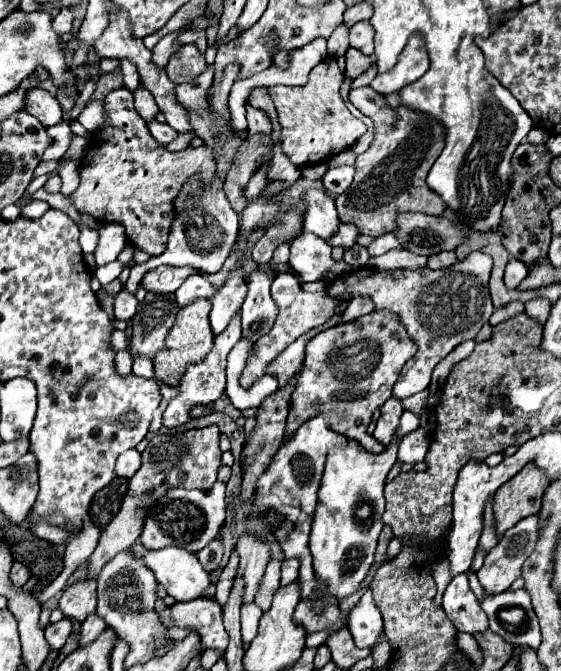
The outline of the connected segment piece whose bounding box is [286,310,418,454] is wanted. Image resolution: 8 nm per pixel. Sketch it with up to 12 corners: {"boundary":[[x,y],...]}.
{"boundary":[[374,310],[306,346],[286,436],[306,420],[366,432],[418,346]]}

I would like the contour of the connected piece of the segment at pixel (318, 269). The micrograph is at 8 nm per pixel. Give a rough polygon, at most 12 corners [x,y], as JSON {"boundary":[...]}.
{"boundary":[[302,232],[290,246],[290,264],[304,282],[328,272],[352,272],[334,260],[328,242]]}

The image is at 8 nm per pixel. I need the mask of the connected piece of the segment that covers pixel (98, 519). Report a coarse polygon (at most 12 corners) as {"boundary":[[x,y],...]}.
{"boundary":[[128,480],[96,492],[90,512],[98,528],[116,516]]}

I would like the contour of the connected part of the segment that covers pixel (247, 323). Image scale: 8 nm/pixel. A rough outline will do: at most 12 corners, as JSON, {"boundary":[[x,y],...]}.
{"boundary":[[276,272],[248,274],[242,338],[256,342],[278,316],[270,296]]}

